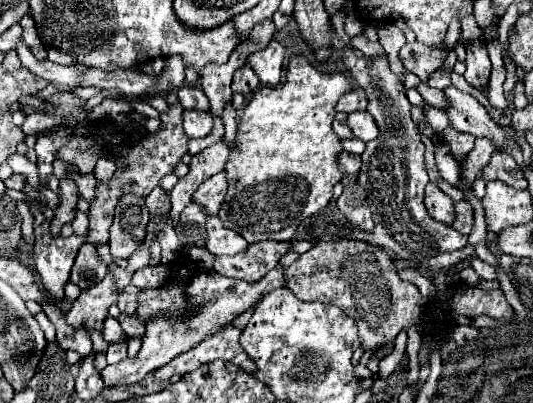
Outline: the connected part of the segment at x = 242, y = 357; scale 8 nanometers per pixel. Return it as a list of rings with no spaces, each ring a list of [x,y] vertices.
[[[226,323],[218,333],[204,337],[198,345],[194,345],[194,369],[198,369],[202,363],[222,359],[242,365],[242,369],[248,371],[248,355],[238,343],[238,337],[240,329],[236,329],[232,323]]]

